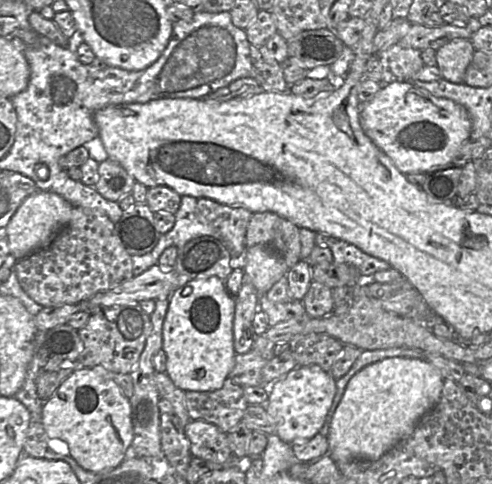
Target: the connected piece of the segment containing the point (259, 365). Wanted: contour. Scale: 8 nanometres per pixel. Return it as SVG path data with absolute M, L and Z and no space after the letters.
M253 349L245 354L236 353L235 365L229 378L241 387L262 386L262 370L267 361Z

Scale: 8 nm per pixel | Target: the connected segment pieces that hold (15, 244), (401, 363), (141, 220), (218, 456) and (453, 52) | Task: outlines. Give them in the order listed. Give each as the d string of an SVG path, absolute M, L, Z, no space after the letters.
M38 191L27 197L10 219L6 229L8 247L14 258L22 260L32 252L47 248L69 223L73 206L58 194Z
M390 357L365 366L349 380L336 407L327 435L328 455L335 463L378 460L401 440L409 437L420 419L437 405L443 382L440 371L422 359Z
M137 203L115 223L115 233L131 255L145 255L158 243L160 234L155 227L154 212L147 203Z
M190 420L184 427L184 432L190 440L193 457L223 463L233 455L227 433L214 424L203 420Z
M453 39L436 50L436 65L444 79L463 83L466 69L472 61L475 48L470 39Z

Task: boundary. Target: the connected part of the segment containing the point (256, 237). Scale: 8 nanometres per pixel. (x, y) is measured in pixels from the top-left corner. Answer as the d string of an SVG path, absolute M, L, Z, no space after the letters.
M273 212L252 214L245 244L248 248L257 244L269 246L283 258L288 269L301 259L299 227Z

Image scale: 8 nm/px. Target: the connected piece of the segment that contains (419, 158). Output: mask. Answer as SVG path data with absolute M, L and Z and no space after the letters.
M409 81L382 84L374 98L361 104L359 123L365 135L379 148L404 175L412 172L427 173L434 166L458 161L461 146L470 138L472 122L467 110L456 102L432 95Z

